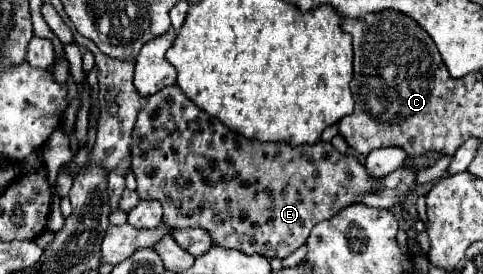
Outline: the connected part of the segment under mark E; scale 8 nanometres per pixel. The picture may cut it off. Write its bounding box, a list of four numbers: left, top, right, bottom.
[131,86,379,258]

